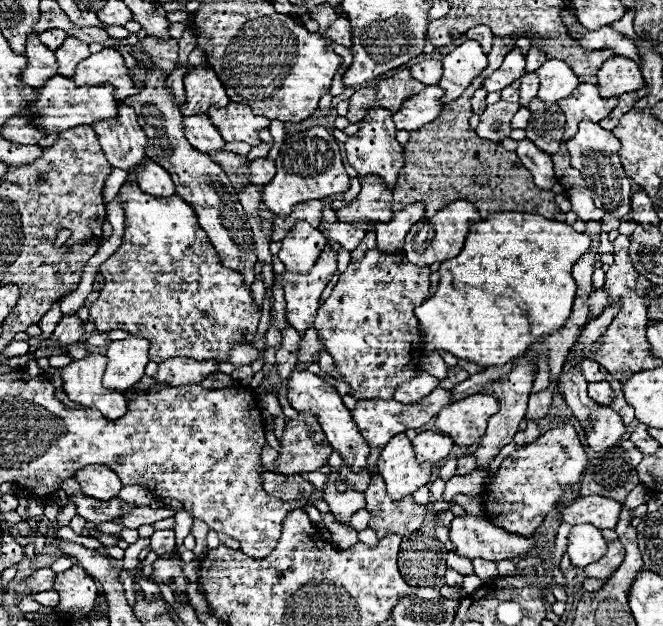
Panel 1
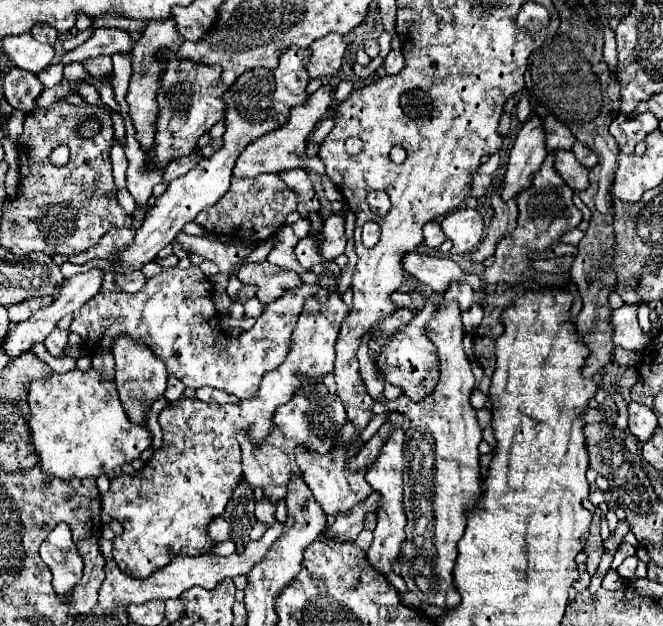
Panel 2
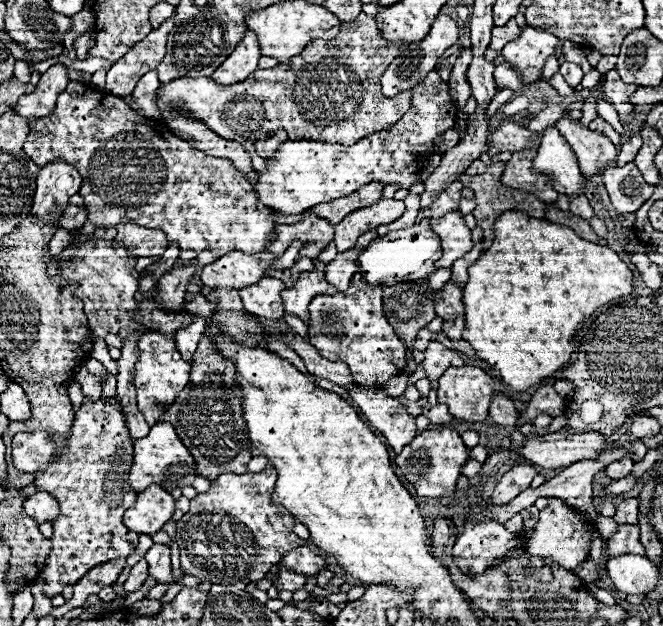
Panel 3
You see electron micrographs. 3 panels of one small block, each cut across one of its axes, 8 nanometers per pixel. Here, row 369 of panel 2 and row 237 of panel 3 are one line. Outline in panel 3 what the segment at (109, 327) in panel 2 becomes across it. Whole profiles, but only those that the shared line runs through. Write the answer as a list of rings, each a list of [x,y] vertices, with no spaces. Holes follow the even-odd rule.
[[[70,82],[58,96],[52,114],[30,122],[30,134],[24,142],[24,152],[38,166],[64,160],[80,172],[84,178],[80,196],[84,198],[88,222],[92,222],[96,228],[118,224],[160,228],[166,234],[168,244],[178,244],[180,250],[212,250],[218,258],[232,250],[240,250],[244,254],[258,254],[266,250],[268,242],[274,240],[276,224],[272,220],[272,212],[266,206],[260,206],[248,180],[240,176],[240,172],[236,172],[228,160],[214,158],[192,148],[186,140],[168,132],[161,122],[137,114],[120,96],[105,94],[96,106],[92,106],[92,96],[78,96],[78,86],[78,82]]]

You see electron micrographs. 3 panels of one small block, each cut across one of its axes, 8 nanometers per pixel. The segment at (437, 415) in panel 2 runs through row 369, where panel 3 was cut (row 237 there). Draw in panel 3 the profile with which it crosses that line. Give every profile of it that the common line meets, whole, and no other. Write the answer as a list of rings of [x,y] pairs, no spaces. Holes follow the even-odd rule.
[[[448,212],[440,218],[432,218],[432,228],[442,240],[442,258],[434,262],[436,268],[450,268],[454,260],[462,258],[466,252],[472,250],[470,230],[466,228],[460,212]]]

